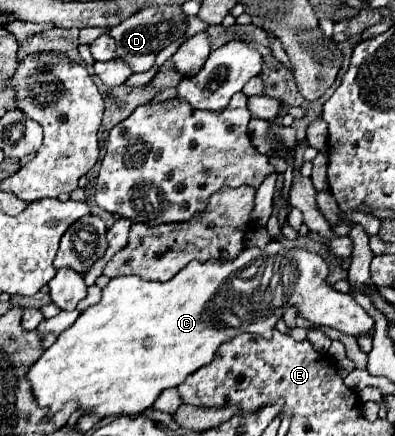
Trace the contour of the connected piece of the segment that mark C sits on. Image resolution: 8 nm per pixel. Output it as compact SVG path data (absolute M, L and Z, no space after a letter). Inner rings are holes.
M272 239L264 249L244 249L242 255L238 255L234 261L224 261L224 259L212 259L212 261L206 261L206 263L200 263L200 261L190 261L182 271L178 271L170 281L146 281L146 279L140 279L136 275L124 275L124 277L114 277L104 289L102 289L102 299L96 303L96 305L90 305L86 311L80 313L80 317L76 319L76 323L66 329L64 333L60 333L60 337L54 341L52 347L48 347L44 351L44 355L28 369L26 373L26 379L30 381L32 385L32 393L34 393L34 399L38 403L38 407L44 407L48 409L48 419L54 417L54 413L58 409L62 409L66 403L70 401L76 401L78 403L78 409L84 415L98 415L98 417L110 417L110 415L134 415L134 413L140 413L140 411L146 411L148 407L152 407L152 403L156 401L156 397L164 391L164 389L170 389L170 387L176 387L180 385L190 373L194 373L196 369L208 365L216 353L216 349L234 337L234 329L236 331L248 331L248 333L260 333L260 335L268 335L268 331L272 331L276 327L276 321L278 317L284 315L286 307L294 305L298 309L298 315L302 315L304 319L308 319L312 325L316 327L322 327L322 325L328 325L332 329L338 329L340 333L344 335L352 335L352 337L358 337L358 335L366 335L368 331L372 331L374 327L374 319L346 293L338 293L334 291L326 281L326 275L328 275L328 265L326 261L316 255L316 253L310 253L310 251L302 251L302 249L288 249L284 243Z

